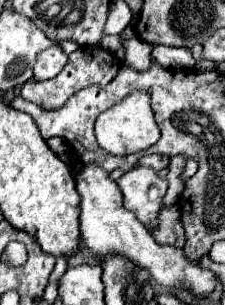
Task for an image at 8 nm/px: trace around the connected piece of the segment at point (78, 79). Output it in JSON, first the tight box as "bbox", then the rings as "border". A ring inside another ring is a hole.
{"bbox":[21,47,121,111],"border":[[[79,47],[77,51],[73,51],[69,55],[69,61],[67,65],[63,67],[63,71],[55,77],[55,79],[49,79],[49,81],[27,81],[23,87],[21,87],[21,97],[47,109],[47,111],[55,111],[59,107],[63,107],[77,91],[89,87],[89,85],[107,85],[109,81],[113,81],[113,77],[117,75],[121,67],[121,61],[107,49],[103,47]]]}

